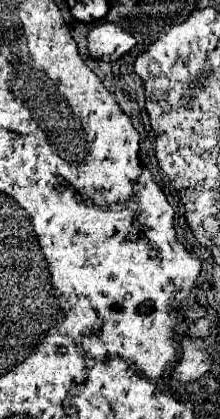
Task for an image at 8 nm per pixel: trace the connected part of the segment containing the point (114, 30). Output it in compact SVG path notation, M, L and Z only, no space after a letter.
M102 22L88 32L88 56L92 60L114 62L126 52L130 52L130 48L134 46L134 36L110 22Z

